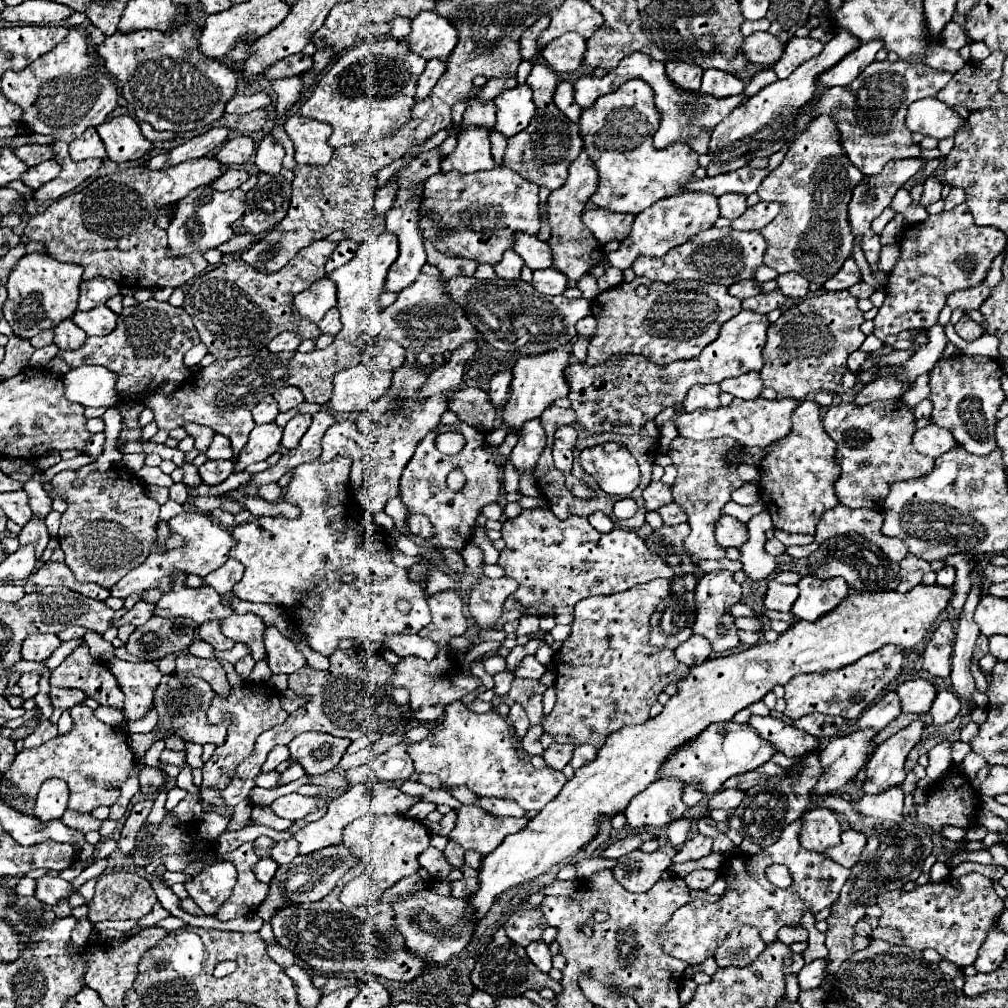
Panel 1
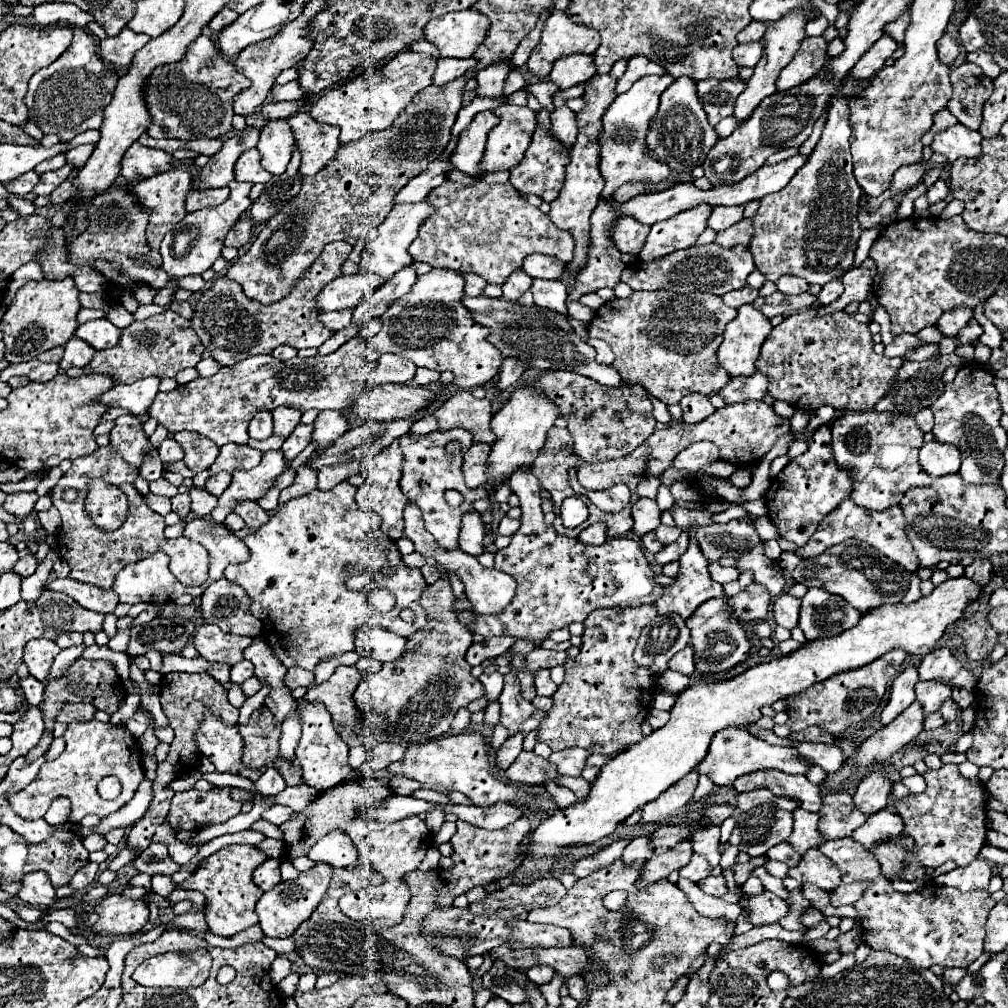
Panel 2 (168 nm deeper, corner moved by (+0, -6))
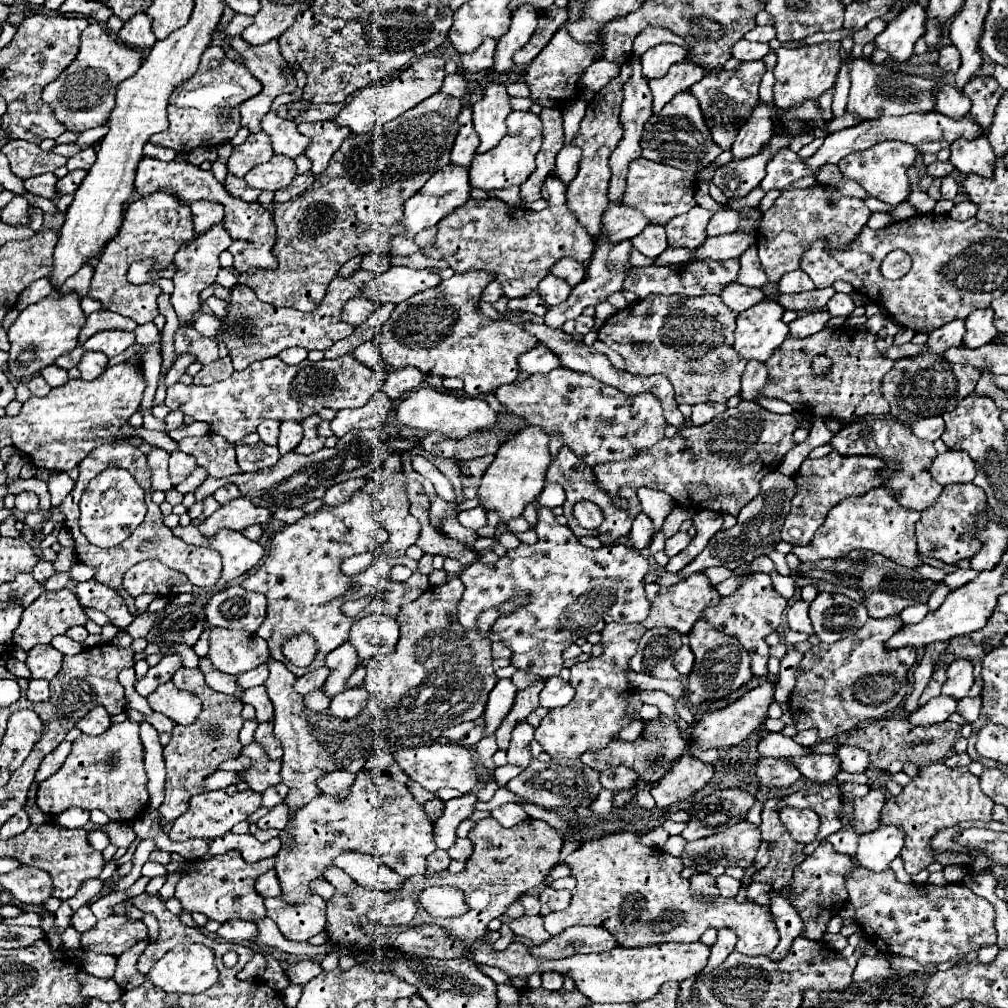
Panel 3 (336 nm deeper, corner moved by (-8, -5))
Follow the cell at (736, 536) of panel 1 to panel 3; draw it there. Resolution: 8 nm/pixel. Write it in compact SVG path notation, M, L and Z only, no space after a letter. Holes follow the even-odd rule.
M770 472L770 474L762 480L762 488L760 488L760 490L766 490L766 504L764 504L764 494L758 494L750 504L746 504L746 506L740 510L740 516L738 516L736 526L732 526L730 530L718 532L718 534L708 542L708 546L704 548L704 552L698 554L698 556L696 556L684 570L680 570L678 574L658 572L656 584L672 586L672 584L676 584L678 580L682 580L680 576L688 576L688 574L694 574L694 572L700 572L700 570L706 570L706 568L712 568L712 566L726 566L728 570L736 570L738 566L742 566L742 564L746 564L746 562L752 562L754 558L758 558L758 556L762 556L762 554L770 554L770 552L774 550L774 546L780 542L780 530L782 530L784 518L786 518L788 512L790 512L790 500L792 500L794 494L798 492L798 486L796 486L794 478L784 476L784 474L780 474L780 472Z

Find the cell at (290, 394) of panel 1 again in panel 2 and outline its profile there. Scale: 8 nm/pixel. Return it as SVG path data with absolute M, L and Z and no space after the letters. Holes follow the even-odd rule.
M278 407L272 411L272 415L274 415L274 433L282 437L288 437L302 417L302 413L292 407Z

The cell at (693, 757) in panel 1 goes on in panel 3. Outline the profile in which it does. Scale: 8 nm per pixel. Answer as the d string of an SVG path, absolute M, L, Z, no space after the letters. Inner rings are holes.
M808 754L802 758L792 758L796 768L814 782L826 784L830 782L842 768L838 756L826 756L826 754Z

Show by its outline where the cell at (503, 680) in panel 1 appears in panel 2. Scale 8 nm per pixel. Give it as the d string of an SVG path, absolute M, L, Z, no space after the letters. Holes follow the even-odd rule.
M490 701L490 705L486 707L484 723L490 725L490 727L494 727L498 721L500 721L500 703L498 701Z

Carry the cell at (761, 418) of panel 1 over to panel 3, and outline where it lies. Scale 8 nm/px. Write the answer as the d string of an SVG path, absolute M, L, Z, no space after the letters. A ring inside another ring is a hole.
M742 400L736 408L728 408L708 424L682 426L672 438L662 438L656 446L632 458L595 466L596 483L608 494L618 492L622 486L646 486L672 496L678 508L738 516L758 496L762 478L778 470L784 454L796 446L792 436L796 428L798 420L794 414L774 414L756 402Z

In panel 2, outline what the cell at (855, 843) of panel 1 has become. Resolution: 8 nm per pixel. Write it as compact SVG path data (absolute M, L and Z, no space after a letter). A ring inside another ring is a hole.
M852 837L826 841L820 851L836 863L842 871L842 881L871 882L863 897L854 903L858 909L858 921L864 927L864 941L872 949L890 951L906 957L914 967L928 969L934 963L944 967L968 967L978 959L984 949L984 925L990 909L996 905L988 889L976 889L962 893L956 887L930 885L914 893L896 892L889 880L881 873L880 865L874 855L866 853L860 843L854 843Z

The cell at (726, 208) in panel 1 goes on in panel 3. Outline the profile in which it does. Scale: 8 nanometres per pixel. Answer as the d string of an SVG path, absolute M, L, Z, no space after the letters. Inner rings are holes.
M734 208L716 212L708 222L708 236L720 236L720 234L732 234L738 228L738 212Z

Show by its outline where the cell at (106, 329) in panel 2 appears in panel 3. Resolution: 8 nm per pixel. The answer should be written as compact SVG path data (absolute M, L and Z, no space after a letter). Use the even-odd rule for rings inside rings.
M106 330L106 332L98 332L92 338L88 338L84 342L84 348L94 350L94 352L104 352L108 358L114 358L116 354L124 352L132 344L134 344L134 332Z

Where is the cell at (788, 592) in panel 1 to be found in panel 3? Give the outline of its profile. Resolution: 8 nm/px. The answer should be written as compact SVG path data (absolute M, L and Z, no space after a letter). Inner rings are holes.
M798 600L790 606L788 610L788 626L790 630L796 630L796 632L806 632L806 634L812 634L812 622L808 618L808 602L804 600Z

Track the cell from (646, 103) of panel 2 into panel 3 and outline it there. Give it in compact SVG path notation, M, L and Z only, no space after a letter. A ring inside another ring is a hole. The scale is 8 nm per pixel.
M686 58L678 64L674 64L664 78L650 80L650 88L654 94L654 112L660 112L676 94L690 90L694 82L698 82L704 76L704 68L696 64L694 60Z

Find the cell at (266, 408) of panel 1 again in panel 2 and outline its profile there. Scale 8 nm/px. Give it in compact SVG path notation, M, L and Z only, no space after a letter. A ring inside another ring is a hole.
M258 411L250 421L250 437L252 439L268 439L272 435L272 413Z

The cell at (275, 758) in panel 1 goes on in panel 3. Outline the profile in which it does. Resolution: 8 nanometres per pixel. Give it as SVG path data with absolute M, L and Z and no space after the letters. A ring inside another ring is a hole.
M278 784L278 786L272 786L268 788L264 794L262 794L262 804L264 808L274 808L276 804L280 804L284 800L284 796L288 794L288 788L286 784Z

